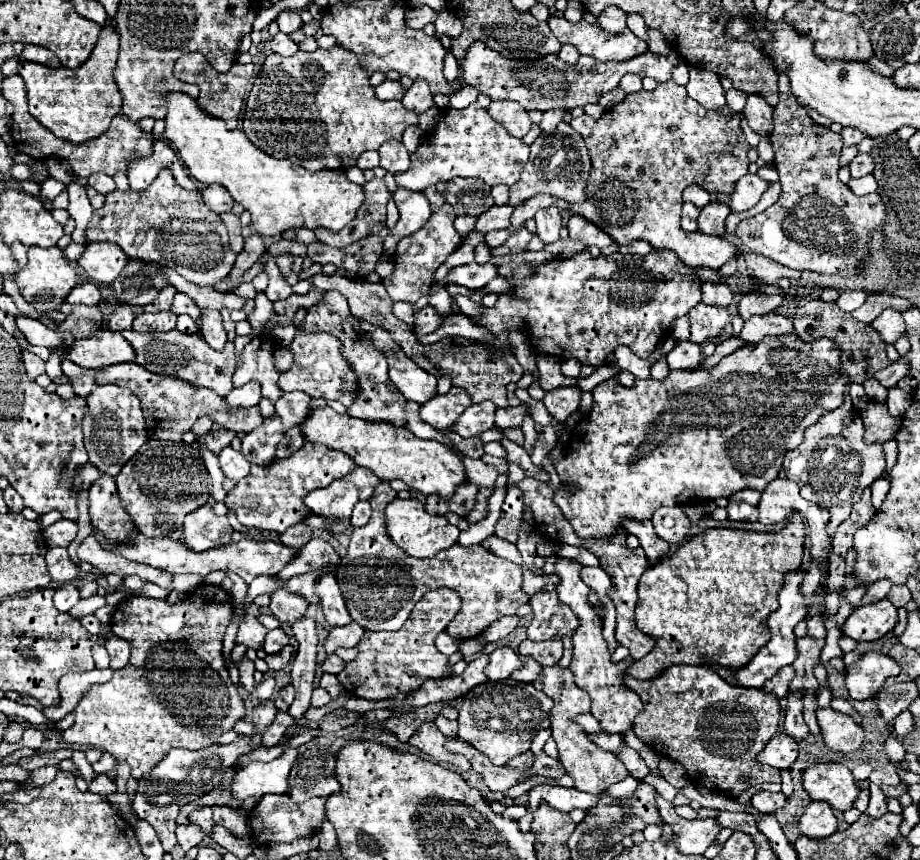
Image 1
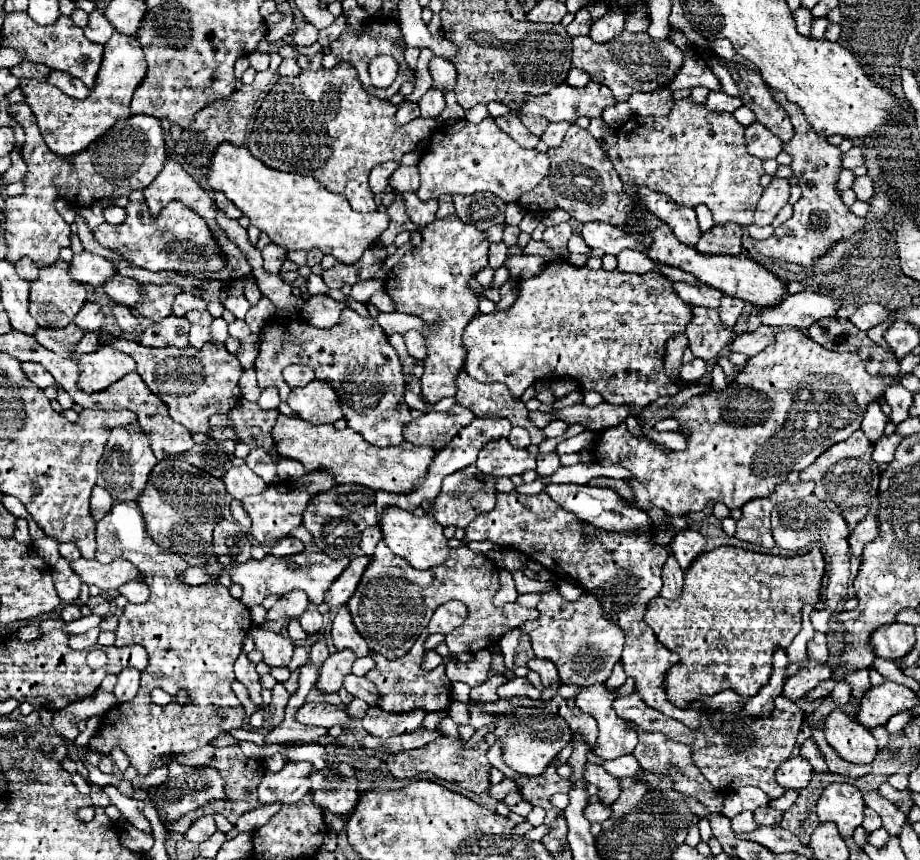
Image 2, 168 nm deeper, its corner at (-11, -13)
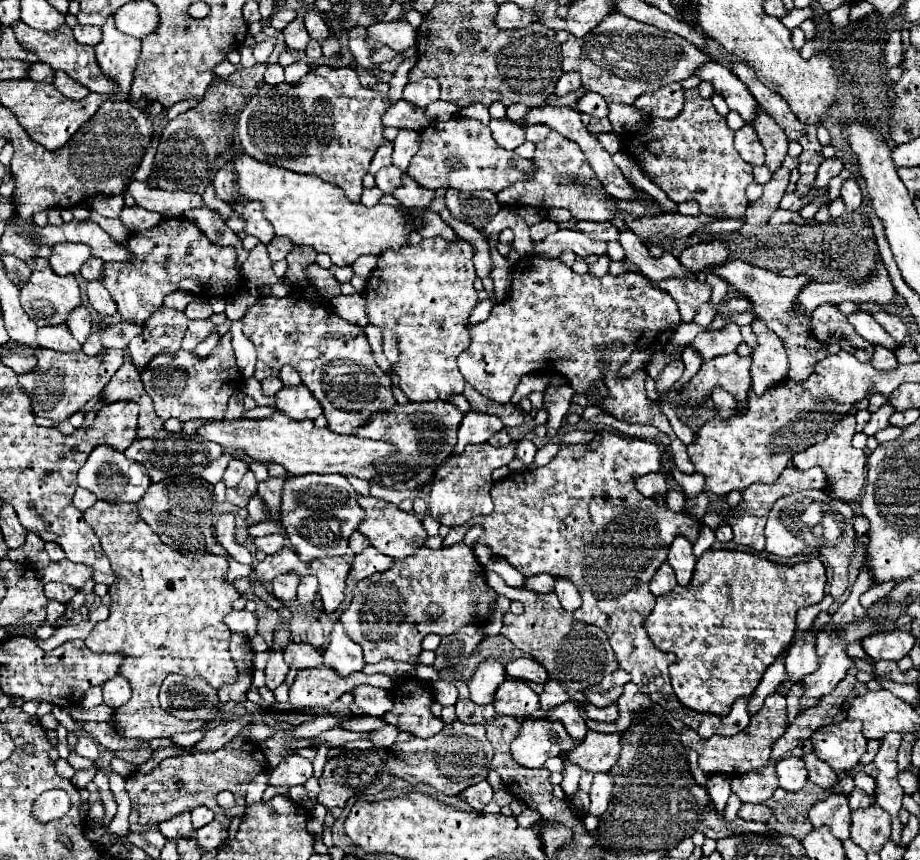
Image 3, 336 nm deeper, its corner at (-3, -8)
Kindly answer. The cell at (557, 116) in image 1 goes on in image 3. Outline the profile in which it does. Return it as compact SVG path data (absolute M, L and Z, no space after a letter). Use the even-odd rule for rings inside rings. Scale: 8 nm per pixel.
M531 124L531 126L525 128L525 132L527 132L527 140L531 140L531 142L537 144L537 142L541 142L541 140L547 138L547 134L551 132L551 128L543 126L543 124Z

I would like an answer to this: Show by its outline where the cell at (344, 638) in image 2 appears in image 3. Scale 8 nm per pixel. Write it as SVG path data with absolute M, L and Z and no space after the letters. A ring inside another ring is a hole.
M339 620L333 624L329 644L323 652L323 660L327 666L333 666L341 676L349 676L351 672L361 670L365 666L361 646L357 646L357 642L349 638Z

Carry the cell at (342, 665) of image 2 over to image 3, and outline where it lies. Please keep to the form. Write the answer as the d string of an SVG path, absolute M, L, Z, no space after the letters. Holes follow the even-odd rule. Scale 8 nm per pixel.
M319 666L319 668L303 668L297 672L295 682L291 684L289 702L295 710L309 710L313 706L329 706L343 692L349 692L353 686L371 685L391 690L395 686L395 678L384 674L366 675L354 672L343 678L337 670Z

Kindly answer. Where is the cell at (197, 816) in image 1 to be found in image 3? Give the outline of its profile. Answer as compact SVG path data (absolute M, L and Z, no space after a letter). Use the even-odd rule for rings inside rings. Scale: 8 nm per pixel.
M185 812L185 814L179 814L177 818L171 818L171 820L165 820L161 822L159 826L159 832L163 836L167 836L169 840L179 840L179 838L191 838L195 828L191 824L191 814Z

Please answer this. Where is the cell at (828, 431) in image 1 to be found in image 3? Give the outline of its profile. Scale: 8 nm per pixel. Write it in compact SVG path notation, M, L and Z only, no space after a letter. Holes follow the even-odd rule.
M847 414L837 422L837 426L831 430L829 438L825 442L819 442L817 446L811 446L809 450L803 450L793 458L793 464L797 470L807 470L813 466L819 466L827 474L827 488L823 490L829 498L841 500L841 502L855 502L863 484L865 484L865 468L867 468L867 456L863 450L857 450L851 446L851 438L855 434L855 416Z

